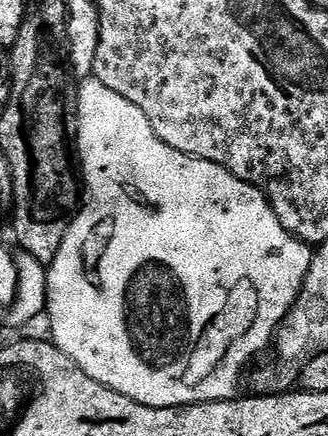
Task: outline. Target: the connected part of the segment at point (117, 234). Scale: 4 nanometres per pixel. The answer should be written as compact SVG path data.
M93 79L83 80L77 90L76 157L80 162L80 177L84 182L86 198L74 214L64 235L64 243L60 251L56 251L56 259L46 270L45 316L50 317L49 336L54 346L64 351L64 355L68 355L68 359L72 359L85 373L92 375L96 383L104 383L104 387L112 387L112 391L120 391L120 395L128 395L128 399L136 399L136 403L144 403L148 407L176 407L201 401L231 401L239 396L238 384L241 381L243 384L246 364L257 353L262 353L265 349L267 352L271 348L278 326L296 303L310 270L311 246L287 231L270 206L269 199L255 185L241 181L214 161L189 157L176 151L176 147L168 147L168 143L164 143L164 139L160 139L156 131L152 131L152 123L144 119L144 111L128 103L124 95L108 91L104 83Z

